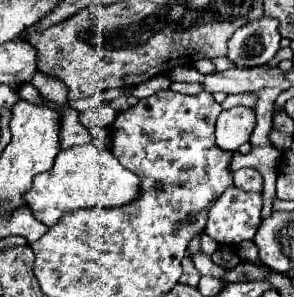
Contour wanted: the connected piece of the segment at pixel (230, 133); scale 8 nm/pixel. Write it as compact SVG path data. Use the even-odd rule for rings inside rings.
M234 107L228 111L222 111L218 115L216 121L216 147L220 147L222 151L238 151L240 145L248 143L250 133L254 131L256 125L256 117L254 117L254 109L250 107Z

